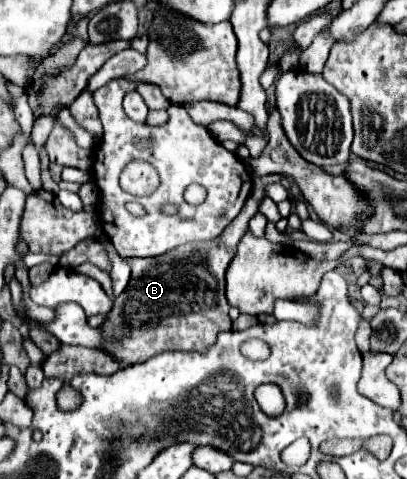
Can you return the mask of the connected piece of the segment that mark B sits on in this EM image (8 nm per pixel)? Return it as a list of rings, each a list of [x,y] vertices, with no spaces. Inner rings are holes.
[[[267,174],[267,176],[261,176],[261,178],[255,178],[253,180],[253,190],[251,190],[251,194],[249,194],[249,198],[245,200],[245,204],[243,204],[243,208],[241,208],[241,212],[239,212],[239,216],[225,228],[225,232],[219,236],[219,238],[215,238],[215,240],[211,240],[211,242],[197,242],[197,244],[185,244],[185,246],[179,246],[179,250],[171,250],[171,254],[163,254],[163,256],[159,256],[159,258],[127,258],[127,262],[129,262],[129,266],[133,268],[133,272],[131,272],[131,282],[129,282],[129,286],[127,286],[127,290],[123,290],[123,294],[119,294],[117,298],[115,298],[115,304],[113,304],[113,310],[109,312],[109,318],[107,318],[107,322],[101,326],[103,328],[103,332],[107,334],[107,346],[105,346],[105,350],[107,352],[111,352],[115,358],[119,358],[121,362],[127,362],[127,364],[135,364],[135,362],[145,362],[147,358],[151,358],[151,356],[155,356],[155,354],[159,354],[159,352],[165,352],[165,350],[185,350],[185,352],[203,352],[203,350],[207,350],[207,346],[211,346],[211,344],[215,344],[215,338],[217,338],[217,334],[219,332],[223,332],[223,330],[231,330],[231,318],[229,318],[229,304],[227,304],[227,298],[225,298],[225,270],[227,270],[227,266],[229,266],[229,262],[231,262],[231,258],[235,256],[235,246],[239,244],[239,240],[243,238],[243,234],[247,232],[247,222],[255,216],[255,212],[259,210],[259,204],[261,204],[261,200],[267,196],[267,184],[275,184],[275,182],[281,182],[285,176],[283,174]]]

